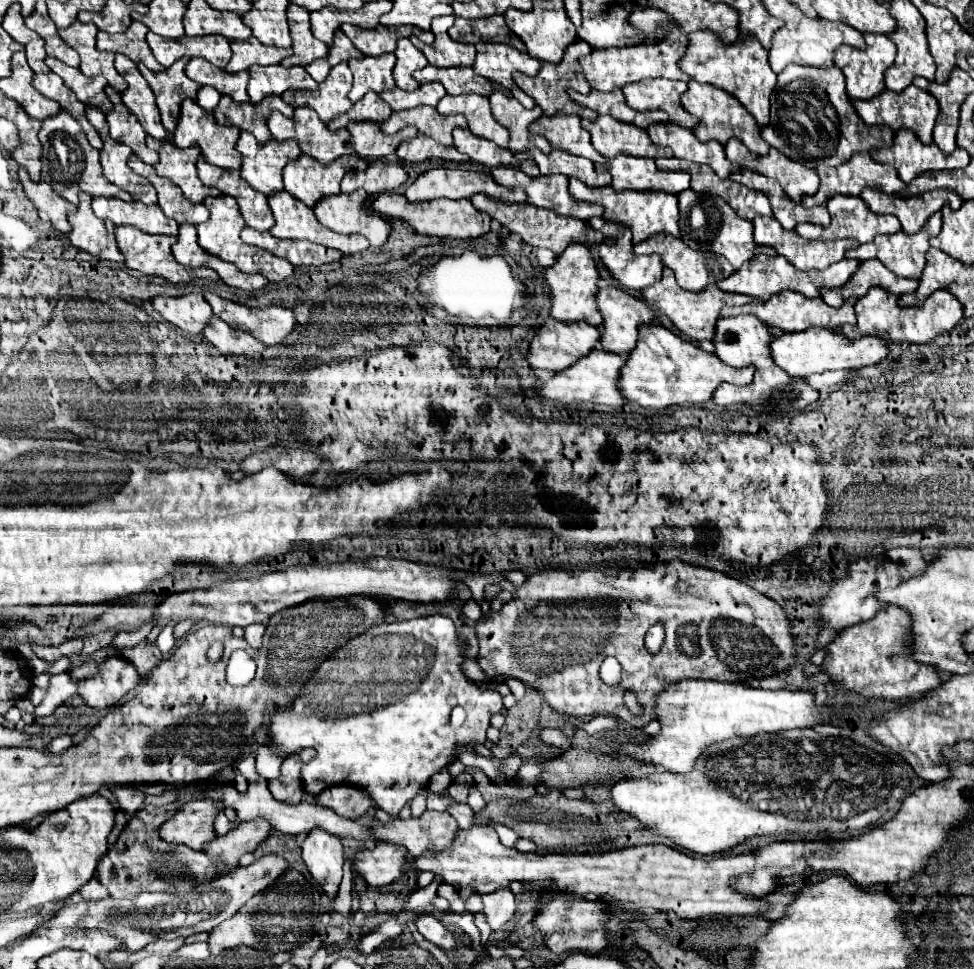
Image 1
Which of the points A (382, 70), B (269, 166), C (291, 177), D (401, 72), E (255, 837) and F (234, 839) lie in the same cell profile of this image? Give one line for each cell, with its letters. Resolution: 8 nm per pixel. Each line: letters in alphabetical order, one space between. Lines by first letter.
A
B
C
D
E F

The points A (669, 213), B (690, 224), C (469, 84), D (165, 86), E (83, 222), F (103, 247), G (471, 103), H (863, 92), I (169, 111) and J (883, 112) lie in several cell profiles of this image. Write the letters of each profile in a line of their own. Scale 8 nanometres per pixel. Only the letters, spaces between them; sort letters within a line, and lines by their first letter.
A
B
C
D I
E F
G
H
J

